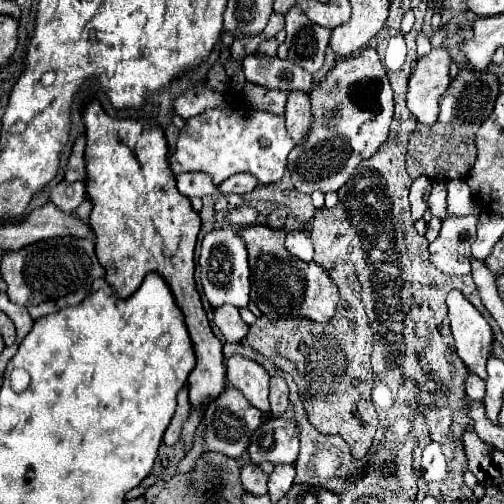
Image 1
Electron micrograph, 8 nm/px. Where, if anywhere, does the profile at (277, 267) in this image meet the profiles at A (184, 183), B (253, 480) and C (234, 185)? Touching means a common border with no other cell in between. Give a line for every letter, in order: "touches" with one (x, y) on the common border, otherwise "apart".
A: apart
B: apart
C: apart

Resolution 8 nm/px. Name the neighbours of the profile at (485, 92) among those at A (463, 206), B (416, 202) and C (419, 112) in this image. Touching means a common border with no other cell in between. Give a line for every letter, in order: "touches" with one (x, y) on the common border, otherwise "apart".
A: touches (456, 178)
B: touches (423, 177)
C: touches (438, 108)

